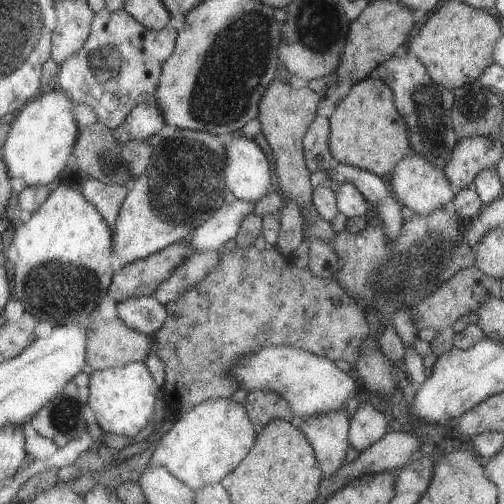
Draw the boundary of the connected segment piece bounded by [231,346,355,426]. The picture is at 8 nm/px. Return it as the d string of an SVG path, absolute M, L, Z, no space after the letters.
M270 346L246 360L238 360L231 374L240 388L249 393L255 390L275 391L286 399L293 412L292 423L299 424L311 416L346 408L346 400L354 396L354 375L342 371L334 361L290 346Z

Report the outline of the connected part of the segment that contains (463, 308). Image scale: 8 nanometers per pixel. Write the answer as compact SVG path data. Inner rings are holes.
M468 267L457 272L450 280L422 297L418 304L409 312L417 332L425 328L443 331L451 327L459 318L469 312L476 311L486 297L501 298L501 279L495 279L480 272L476 267Z

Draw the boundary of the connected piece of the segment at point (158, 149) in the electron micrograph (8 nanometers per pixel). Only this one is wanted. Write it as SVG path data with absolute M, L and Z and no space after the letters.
M162 128L162 136L154 136L150 144L154 144L151 161L146 170L134 178L111 231L111 267L114 273L135 260L149 257L176 241L186 239L215 210L226 204L226 186L222 178L226 164L226 140L218 140L218 136L206 136L206 131L184 132L181 129L180 132L174 132L174 128Z

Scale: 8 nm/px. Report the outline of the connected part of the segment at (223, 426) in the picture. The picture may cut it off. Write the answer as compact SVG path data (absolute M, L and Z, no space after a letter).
M231 397L205 400L176 419L174 426L157 442L149 464L163 466L195 491L226 478L250 452L257 433L244 404L232 401Z

